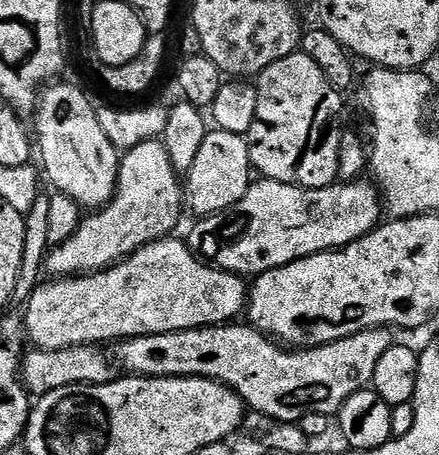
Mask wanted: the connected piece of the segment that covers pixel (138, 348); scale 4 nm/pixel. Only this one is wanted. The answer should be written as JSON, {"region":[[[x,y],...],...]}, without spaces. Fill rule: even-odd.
{"region":[[[230,322],[214,328],[126,338],[116,345],[115,356],[120,367],[134,376],[202,376],[217,380],[238,392],[252,411],[299,422],[307,414],[332,417],[340,413],[347,398],[366,391],[373,383],[379,358],[395,343],[393,336],[388,328],[368,328],[318,348],[290,350],[248,323]]]}

